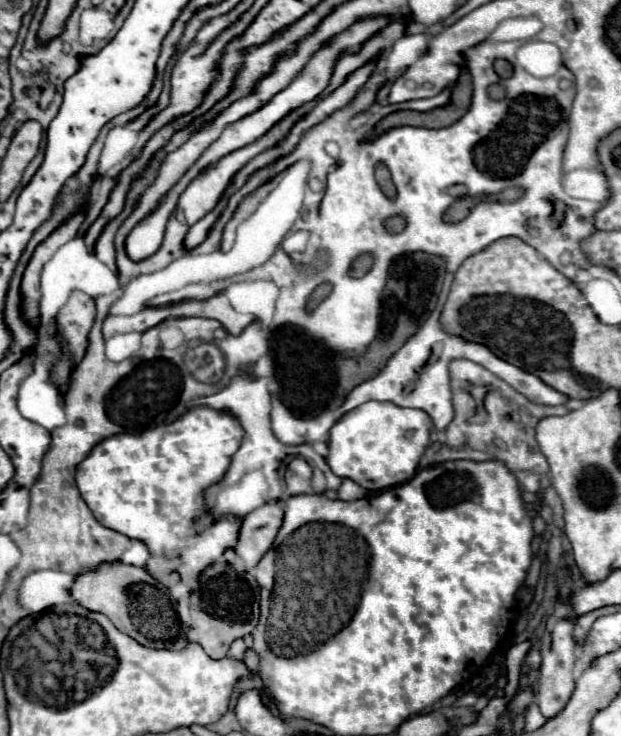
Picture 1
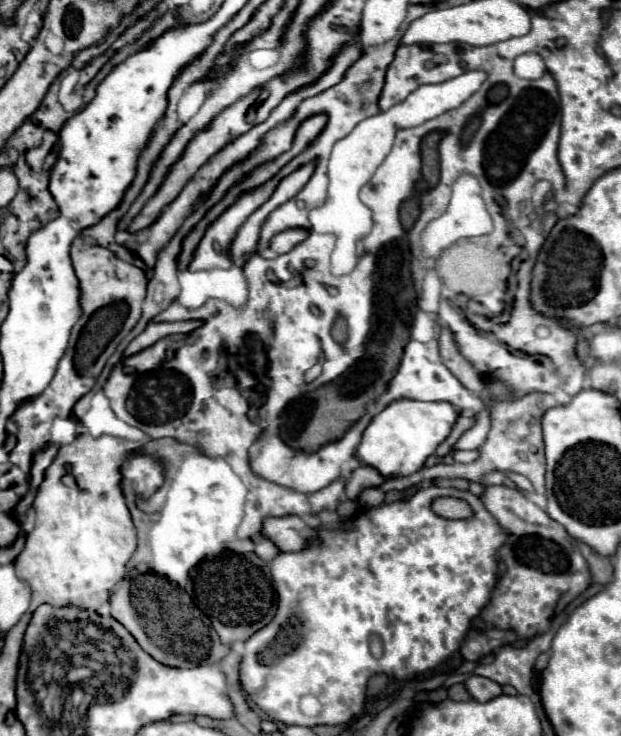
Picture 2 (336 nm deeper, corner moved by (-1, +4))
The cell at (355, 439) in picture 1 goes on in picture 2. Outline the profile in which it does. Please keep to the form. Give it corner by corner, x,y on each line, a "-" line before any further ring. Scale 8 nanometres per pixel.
396,400
386,410
382,410
362,434
358,446
358,456
362,464
374,466
384,478
408,476
422,468
424,460
434,454
438,444
442,444
458,418
456,408
450,402
416,402
416,400

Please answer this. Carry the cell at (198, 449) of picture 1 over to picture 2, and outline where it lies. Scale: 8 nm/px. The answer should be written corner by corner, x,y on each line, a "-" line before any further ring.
136,452
132,458
128,458
122,466
122,490
128,496
130,492
134,496
150,496
154,494
162,482
164,482
164,470
162,464
156,458
142,456

